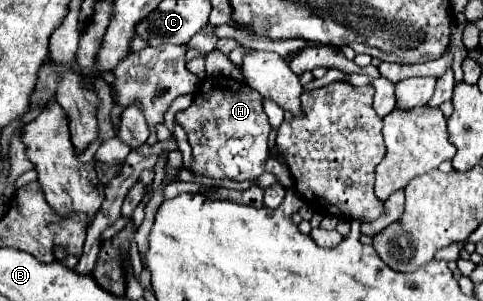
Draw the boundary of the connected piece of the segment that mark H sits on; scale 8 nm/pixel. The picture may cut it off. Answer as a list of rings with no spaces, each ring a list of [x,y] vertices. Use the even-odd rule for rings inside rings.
[[[205,77],[193,95],[191,107],[179,111],[175,121],[185,129],[187,141],[193,149],[193,165],[189,167],[193,175],[253,181],[265,171],[271,125],[267,115],[263,115],[261,95],[245,83],[235,83],[229,77]]]

